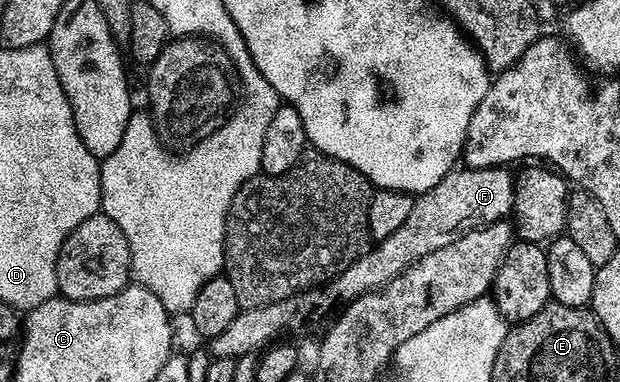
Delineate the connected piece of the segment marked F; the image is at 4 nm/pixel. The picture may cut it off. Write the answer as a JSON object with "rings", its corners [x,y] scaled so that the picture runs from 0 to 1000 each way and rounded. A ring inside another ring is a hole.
{"rings":[[[737,440],[723,455],[706,490],[690,505],[671,516],[671,539],[663,558],[655,594],[629,626],[611,634],[595,649],[587,670],[548,725],[502,767],[482,767],[479,777],[461,783],[455,793],[442,793],[435,804],[395,809],[358,866],[358,877],[340,885],[344,937],[363,935],[381,945],[389,935],[405,935],[431,916],[440,898],[450,895],[456,872],[473,861],[484,872],[495,851],[510,851],[534,809],[547,812],[560,804],[592,767],[611,767],[615,757],[642,730],[653,709],[663,704],[687,668],[700,668],[700,657],[713,657],[713,647],[726,647],[739,623],[750,620],[763,599],[782,599],[785,589],[802,589],[805,579],[824,571],[832,542],[835,474],[824,463],[818,440],[756,442]],[[419,914],[419,916],[418,916]]]}

